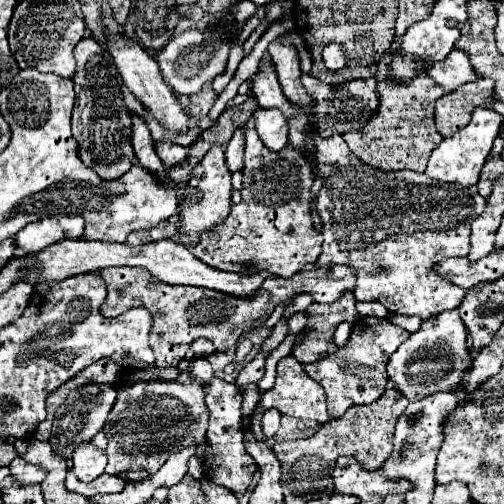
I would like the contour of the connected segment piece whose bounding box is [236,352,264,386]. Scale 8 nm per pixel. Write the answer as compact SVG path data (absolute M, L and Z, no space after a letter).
M260 352L250 364L246 364L246 368L240 372L236 386L244 386L250 382L258 382L264 376L264 352Z

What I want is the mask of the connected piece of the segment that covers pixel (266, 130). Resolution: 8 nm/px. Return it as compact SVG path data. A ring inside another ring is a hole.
M258 108L254 112L254 118L256 118L256 130L258 130L262 142L270 150L278 152L288 144L288 120L280 110Z

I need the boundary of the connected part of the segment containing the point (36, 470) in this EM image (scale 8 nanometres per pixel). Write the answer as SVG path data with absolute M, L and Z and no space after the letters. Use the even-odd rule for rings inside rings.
M16 458L12 464L10 464L10 470L14 474L14 478L20 482L20 484L34 484L34 482L42 482L46 478L46 470L40 468L40 466L34 466L30 462L26 462L24 458Z

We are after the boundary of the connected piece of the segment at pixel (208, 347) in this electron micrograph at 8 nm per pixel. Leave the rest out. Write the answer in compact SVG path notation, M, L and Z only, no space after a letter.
M198 338L190 348L194 350L194 354L200 354L200 356L210 356L210 354L216 352L214 344L210 340L206 340L206 338Z

